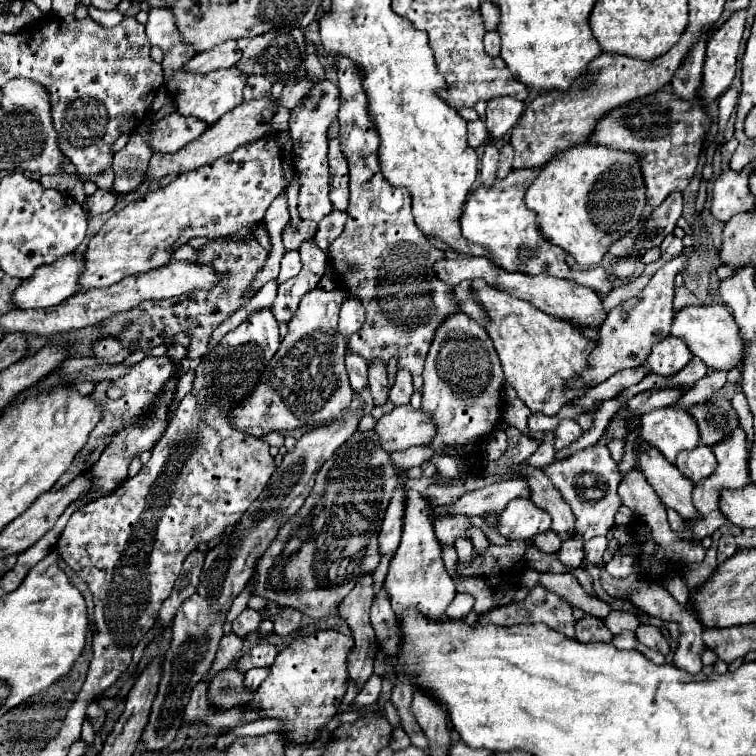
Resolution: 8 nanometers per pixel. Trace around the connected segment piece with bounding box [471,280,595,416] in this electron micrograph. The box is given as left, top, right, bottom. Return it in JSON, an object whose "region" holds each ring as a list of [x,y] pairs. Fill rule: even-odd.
{"region":[[[473,280],[471,290],[489,318],[485,328],[495,344],[497,354],[501,356],[505,382],[517,388],[517,396],[531,412],[553,416],[563,404],[587,392],[587,388],[575,390],[565,384],[569,378],[585,370],[587,354],[595,348],[595,344],[587,340],[581,330],[569,326],[569,322],[557,322],[557,318],[537,310],[531,302],[501,292],[483,280]]]}

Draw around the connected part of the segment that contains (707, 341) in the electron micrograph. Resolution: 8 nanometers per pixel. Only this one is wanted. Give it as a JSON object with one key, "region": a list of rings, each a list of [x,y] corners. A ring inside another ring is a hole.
{"region":[[[713,302],[713,304],[703,304],[703,306],[685,306],[675,312],[673,316],[673,326],[671,326],[671,336],[681,338],[693,356],[701,358],[711,370],[731,370],[741,366],[743,358],[743,340],[739,338],[739,330],[735,324],[735,318],[727,310],[725,304]]]}

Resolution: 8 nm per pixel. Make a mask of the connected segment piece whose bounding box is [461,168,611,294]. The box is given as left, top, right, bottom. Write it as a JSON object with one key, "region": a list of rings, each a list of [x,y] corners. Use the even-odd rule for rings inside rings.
{"region":[[[525,168],[525,170],[511,170],[507,178],[495,182],[491,186],[479,184],[467,198],[465,212],[461,216],[461,234],[475,244],[481,244],[491,250],[493,262],[501,266],[507,272],[521,272],[521,274],[551,274],[557,278],[573,278],[575,282],[581,282],[595,292],[609,292],[611,290],[611,278],[601,268],[595,266],[595,272],[575,272],[565,264],[565,250],[551,244],[541,230],[537,230],[535,214],[525,206],[525,190],[527,186],[537,178],[539,168]],[[527,182],[527,184],[525,184]]]}

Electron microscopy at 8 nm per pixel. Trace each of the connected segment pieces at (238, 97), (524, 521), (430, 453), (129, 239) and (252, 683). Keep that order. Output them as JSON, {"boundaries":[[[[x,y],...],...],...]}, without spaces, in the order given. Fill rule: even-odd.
{"boundaries":[[[[151,8],[149,10],[149,20],[145,24],[147,36],[153,46],[159,46],[165,52],[163,58],[163,76],[165,76],[165,86],[169,90],[169,96],[177,104],[179,114],[189,114],[195,118],[201,118],[209,126],[215,124],[223,114],[233,110],[235,106],[241,104],[243,100],[243,88],[247,82],[247,74],[241,72],[237,66],[227,68],[227,70],[217,70],[217,72],[207,72],[207,74],[191,74],[185,70],[185,64],[197,54],[193,46],[189,46],[183,36],[177,30],[175,16],[167,8]]],[[[515,498],[507,504],[499,518],[499,534],[513,540],[527,540],[547,532],[551,518],[545,510],[537,508],[529,498]]],[[[423,444],[423,446],[413,446],[405,452],[397,452],[397,454],[391,454],[391,462],[395,466],[401,466],[405,464],[407,468],[413,468],[413,466],[421,466],[423,462],[427,462],[429,458],[433,458],[437,452],[429,446],[429,444]]],[[[271,134],[247,142],[207,166],[181,174],[175,182],[127,204],[91,238],[85,250],[87,266],[79,278],[81,290],[111,286],[129,274],[161,268],[171,260],[171,254],[191,238],[229,236],[239,228],[259,224],[269,204],[287,188],[281,162],[279,138]]],[[[251,668],[249,672],[245,672],[245,688],[257,690],[261,682],[267,678],[267,674],[269,674],[269,668]]]]}

